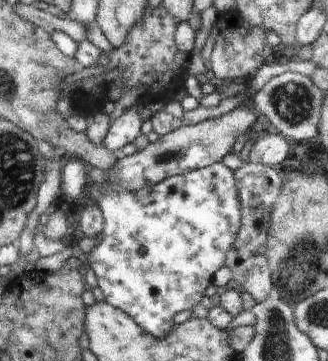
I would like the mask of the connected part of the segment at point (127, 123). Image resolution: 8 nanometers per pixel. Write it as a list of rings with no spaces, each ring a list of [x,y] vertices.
[[[135,108],[126,109],[114,123],[109,126],[103,145],[110,151],[120,153],[125,145],[133,143],[141,135],[143,124],[140,113]]]

